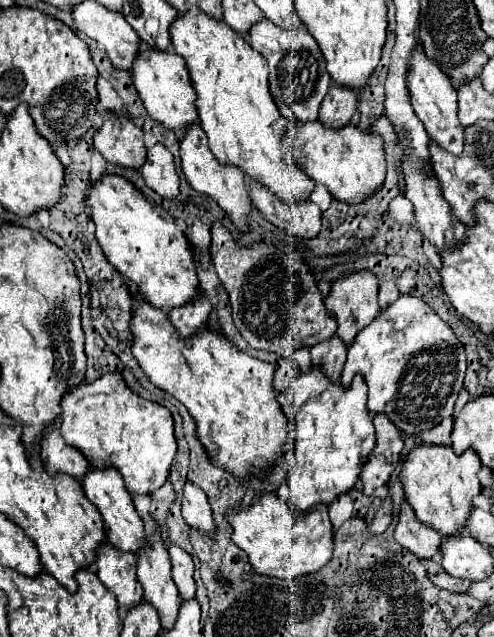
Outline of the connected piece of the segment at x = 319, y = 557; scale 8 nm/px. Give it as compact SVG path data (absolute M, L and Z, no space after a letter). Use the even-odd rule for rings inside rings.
M263 494L251 506L241 506L237 512L229 512L227 518L233 526L231 540L247 554L255 574L295 580L317 572L331 558L333 528L325 506L317 506L313 512L295 514L289 504L277 498L277 494Z

